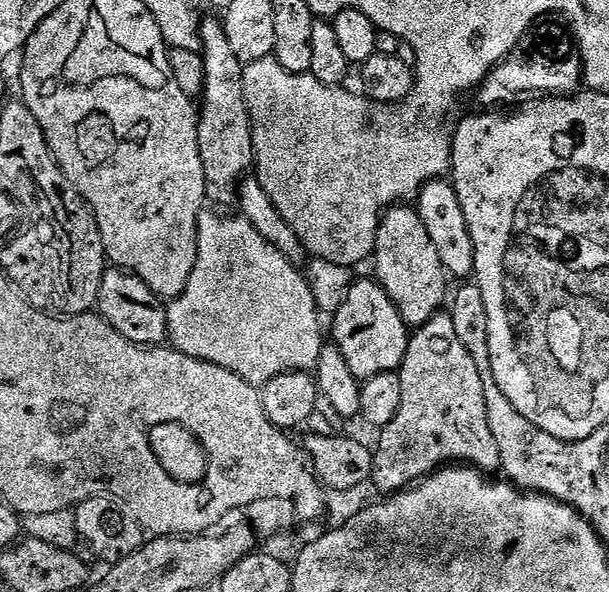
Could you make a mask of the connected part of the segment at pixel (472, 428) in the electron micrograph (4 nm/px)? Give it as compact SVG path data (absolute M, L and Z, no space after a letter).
M439 313L433 321L417 327L410 334L406 355L397 373L402 389L400 412L387 426L381 427L379 434L382 435L374 450L372 486L382 493L379 495L397 494L421 482L423 478L429 478L435 470L443 469L449 462L465 464L483 472L497 471L501 467L500 448L496 444L496 436L492 436L492 428L488 428L482 373L480 368L476 368L476 360L468 356L468 348L460 344L460 336L456 336L449 313Z

